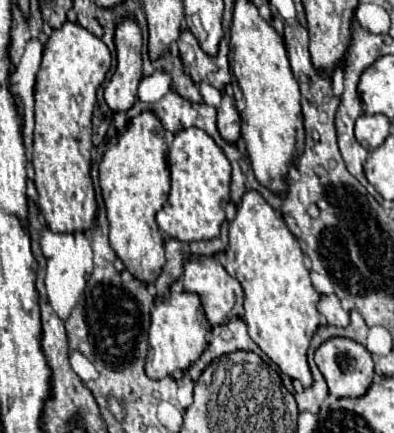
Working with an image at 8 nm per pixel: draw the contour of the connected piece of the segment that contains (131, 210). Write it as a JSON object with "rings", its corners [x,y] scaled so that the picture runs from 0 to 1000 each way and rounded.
{"rings":[[[363,254],[322,282],[312,305],[277,319],[251,379],[251,430],[277,503],[282,573],[348,647],[368,656],[388,651],[419,605],[414,540],[393,513],[393,494],[424,467],[434,434],[419,300],[388,254]]]}

